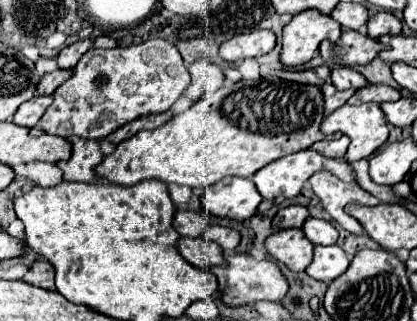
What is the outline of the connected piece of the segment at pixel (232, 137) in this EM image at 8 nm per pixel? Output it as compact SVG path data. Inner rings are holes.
M266 77L256 83L238 81L230 87L220 87L216 93L202 95L190 109L180 115L174 115L168 123L158 129L144 129L138 135L116 145L116 151L106 155L104 161L96 167L96 175L106 179L112 185L130 187L144 179L160 179L164 183L178 183L188 187L210 187L224 177L252 177L264 165L308 149L312 143L320 139L328 139L320 131L324 111L324 99L318 87L290 83L278 77ZM232 93L242 93L242 99L234 99Z

